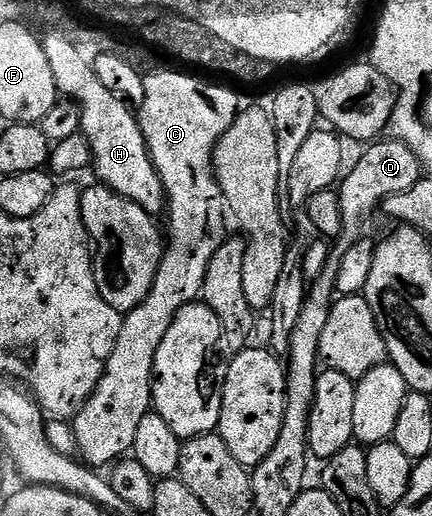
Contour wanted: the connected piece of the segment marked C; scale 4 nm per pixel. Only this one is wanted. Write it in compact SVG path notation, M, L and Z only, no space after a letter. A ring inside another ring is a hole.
M159 70L156 74L148 73L143 80L145 98L137 107L137 117L147 151L163 185L165 219L167 218L166 242L163 259L153 280L153 288L149 288L149 296L145 296L145 300L141 300L137 308L123 315L121 336L117 336L117 344L113 344L113 352L105 364L105 372L87 403L76 412L70 423L76 438L78 457L92 468L110 467L132 453L133 440L137 440L137 428L141 420L145 420L145 416L153 410L151 379L155 376L157 348L161 348L161 340L165 340L165 332L169 332L169 324L173 324L177 312L181 312L181 308L185 308L202 295L205 272L209 272L209 260L213 260L213 252L217 252L219 243L225 237L225 203L215 179L215 171L211 168L211 154L215 151L217 140L221 140L221 136L225 136L225 132L229 132L229 128L234 124L241 103L238 96L230 90L230 85L214 86L211 82L194 78L191 75L194 73L183 73L187 74L178 74L175 70Z

